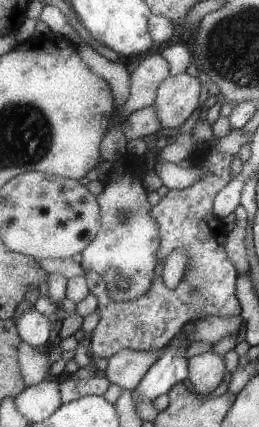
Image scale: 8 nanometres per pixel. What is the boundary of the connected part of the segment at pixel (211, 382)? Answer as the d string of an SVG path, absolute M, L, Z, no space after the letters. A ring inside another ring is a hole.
M211 350L187 359L188 379L200 395L208 395L223 380L223 360Z

